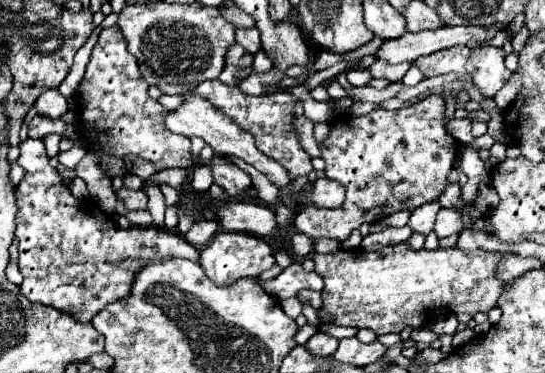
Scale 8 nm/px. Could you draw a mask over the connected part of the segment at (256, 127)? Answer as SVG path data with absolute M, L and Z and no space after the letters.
M210 79L210 81L202 81L196 87L196 95L208 99L220 113L228 115L238 127L242 127L244 131L248 131L254 137L256 147L266 157L278 161L290 173L290 179L308 175L312 171L310 157L300 147L298 135L292 129L294 101L296 101L296 97L290 95L288 91L278 91L278 93L270 93L270 95L250 97L250 95L244 95L238 87L228 87L224 83L220 83L218 79Z

